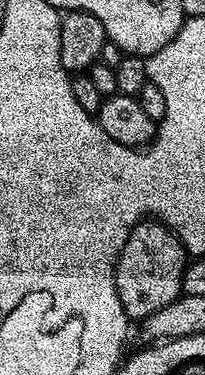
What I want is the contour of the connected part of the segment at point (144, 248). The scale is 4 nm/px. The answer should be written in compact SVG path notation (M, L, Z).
M142 220L133 227L127 236L123 248L113 268L113 288L115 302L129 318L144 320L151 312L167 308L174 300L181 297L181 285L185 279L187 251L177 235L161 222Z

